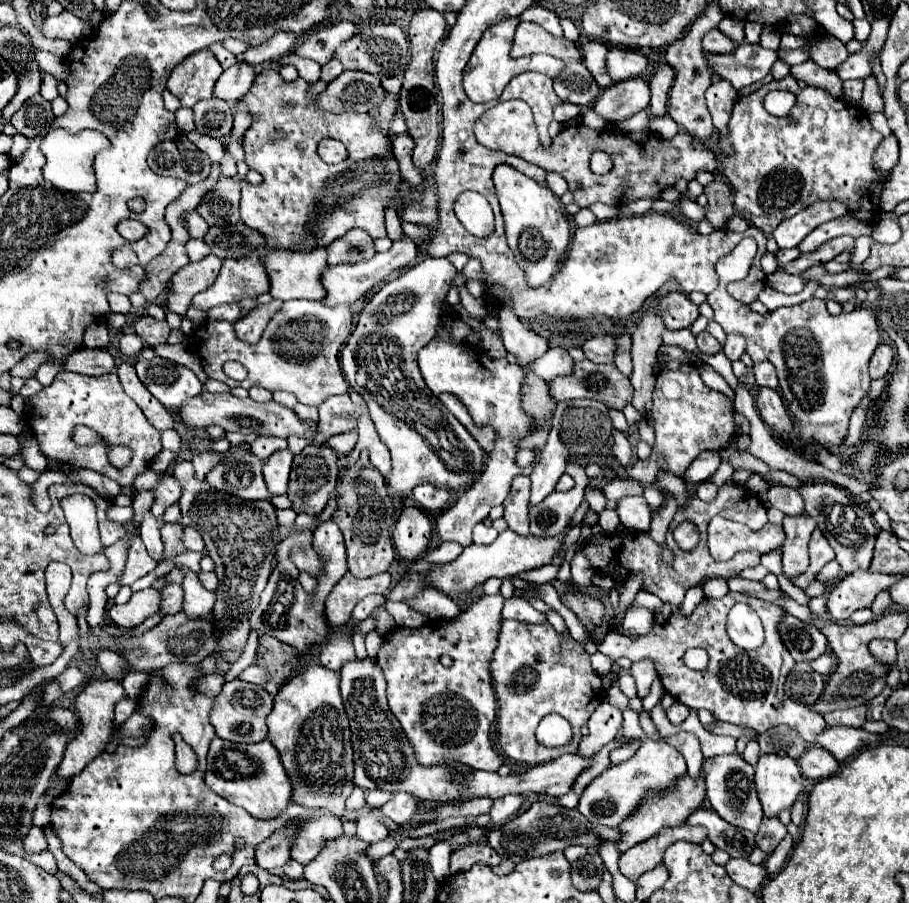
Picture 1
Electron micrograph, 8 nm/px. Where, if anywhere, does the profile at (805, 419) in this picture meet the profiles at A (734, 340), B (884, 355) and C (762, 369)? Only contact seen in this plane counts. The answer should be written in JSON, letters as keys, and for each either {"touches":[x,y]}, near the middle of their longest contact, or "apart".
{"A":{"touches":[744,337]},"B":{"touches":[869,361]},"C":{"touches":[775,368]}}

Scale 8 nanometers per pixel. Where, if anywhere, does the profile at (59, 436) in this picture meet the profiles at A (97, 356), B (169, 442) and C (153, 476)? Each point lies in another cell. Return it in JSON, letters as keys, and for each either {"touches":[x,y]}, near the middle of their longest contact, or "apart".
{"A":{"touches":[88,374]},"B":{"touches":[160,440]},"C":{"touches":[136,476]}}

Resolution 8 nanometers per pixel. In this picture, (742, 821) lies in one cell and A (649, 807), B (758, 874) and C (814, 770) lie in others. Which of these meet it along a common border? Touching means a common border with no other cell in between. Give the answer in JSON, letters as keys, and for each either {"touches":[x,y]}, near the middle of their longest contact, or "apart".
{"A":{"touches":[704,785]},"B":"apart","C":"apart"}

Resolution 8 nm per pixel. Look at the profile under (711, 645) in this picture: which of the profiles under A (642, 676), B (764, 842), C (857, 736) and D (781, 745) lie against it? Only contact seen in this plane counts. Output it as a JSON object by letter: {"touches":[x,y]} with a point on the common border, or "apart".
{"A":{"touches":[653,662]},"B":"apart","C":{"touches":[817,734]},"D":{"touches":[790,729]}}

